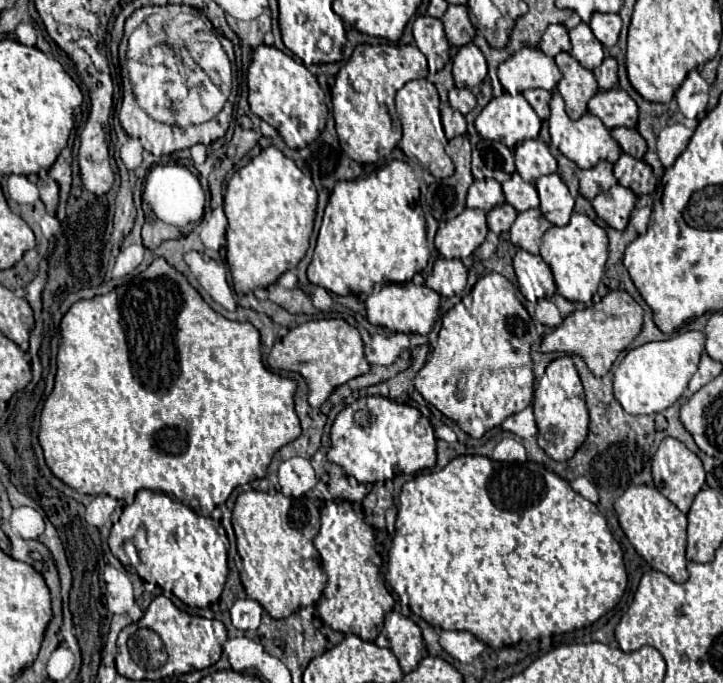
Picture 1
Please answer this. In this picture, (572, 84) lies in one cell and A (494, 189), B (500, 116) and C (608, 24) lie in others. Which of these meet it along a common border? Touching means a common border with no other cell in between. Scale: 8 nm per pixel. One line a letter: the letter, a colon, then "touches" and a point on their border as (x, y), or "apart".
A: apart
B: apart
C: apart

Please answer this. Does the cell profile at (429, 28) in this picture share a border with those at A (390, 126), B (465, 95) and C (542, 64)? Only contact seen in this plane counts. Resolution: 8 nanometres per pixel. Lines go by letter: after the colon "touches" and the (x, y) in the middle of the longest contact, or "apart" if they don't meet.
A: touches (424, 56)
B: apart
C: apart

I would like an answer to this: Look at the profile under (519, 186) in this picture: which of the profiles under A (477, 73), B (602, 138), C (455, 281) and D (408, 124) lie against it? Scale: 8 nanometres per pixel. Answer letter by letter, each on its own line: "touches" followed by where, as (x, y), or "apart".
A: apart
B: apart
C: apart
D: apart

